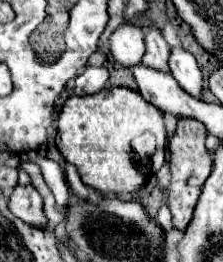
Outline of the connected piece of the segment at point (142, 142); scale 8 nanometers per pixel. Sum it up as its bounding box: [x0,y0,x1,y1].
[56,65,168,195]

